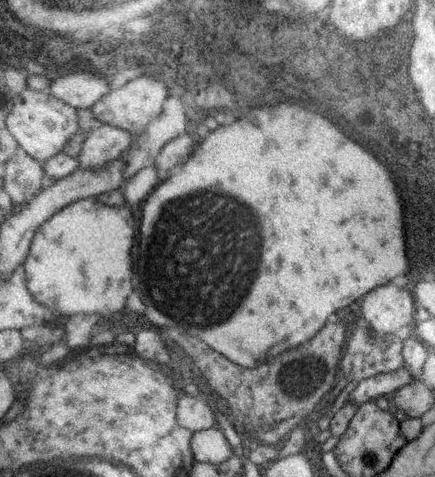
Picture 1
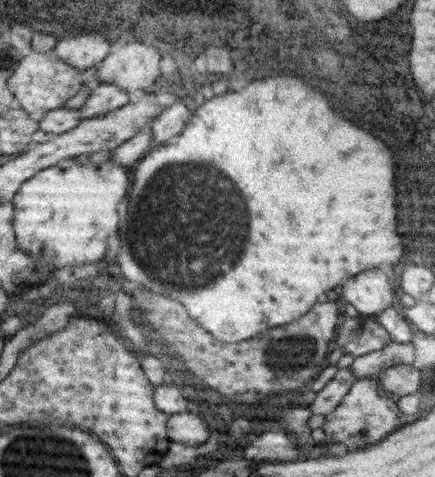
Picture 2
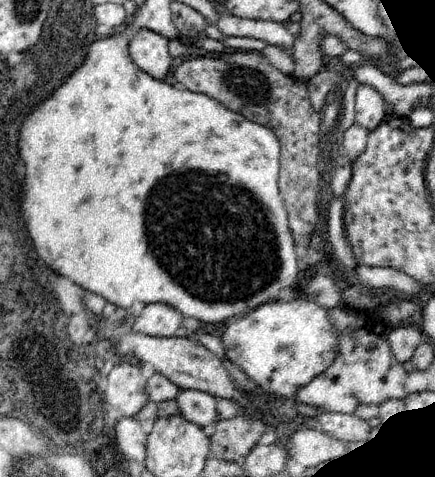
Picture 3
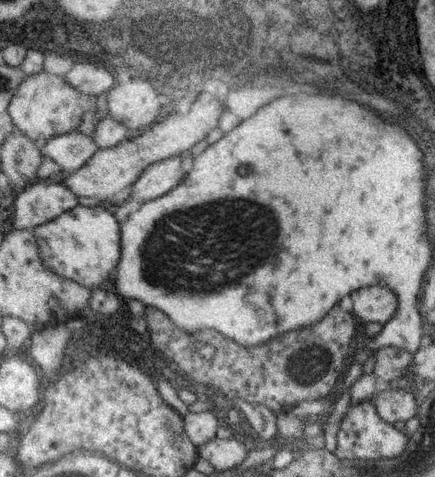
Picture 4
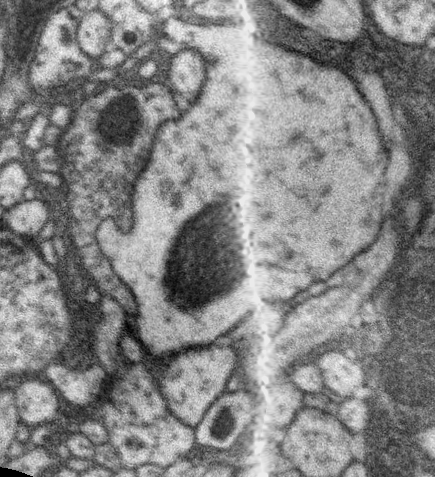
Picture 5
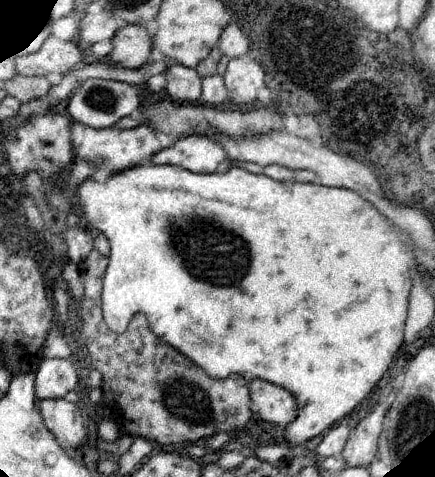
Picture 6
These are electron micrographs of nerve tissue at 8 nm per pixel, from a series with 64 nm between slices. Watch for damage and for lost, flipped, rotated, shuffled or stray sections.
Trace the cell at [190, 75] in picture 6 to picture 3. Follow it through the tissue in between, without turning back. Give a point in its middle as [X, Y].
[199, 404]

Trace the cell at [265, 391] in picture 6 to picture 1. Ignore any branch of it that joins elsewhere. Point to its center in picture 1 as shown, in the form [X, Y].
[388, 310]

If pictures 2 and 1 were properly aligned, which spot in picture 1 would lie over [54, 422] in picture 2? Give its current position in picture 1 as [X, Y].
[70, 457]

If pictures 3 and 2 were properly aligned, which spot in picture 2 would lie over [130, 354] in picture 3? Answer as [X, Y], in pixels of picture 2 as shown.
[158, 84]

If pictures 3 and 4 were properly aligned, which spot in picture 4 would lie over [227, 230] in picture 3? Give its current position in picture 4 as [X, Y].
[195, 266]

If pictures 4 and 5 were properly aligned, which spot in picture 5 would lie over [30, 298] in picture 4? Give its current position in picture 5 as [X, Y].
[127, 426]

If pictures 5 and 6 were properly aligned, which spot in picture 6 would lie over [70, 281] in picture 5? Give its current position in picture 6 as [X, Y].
[63, 296]

